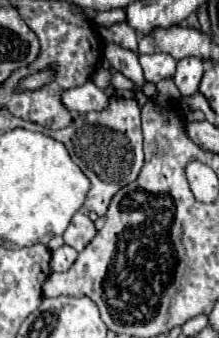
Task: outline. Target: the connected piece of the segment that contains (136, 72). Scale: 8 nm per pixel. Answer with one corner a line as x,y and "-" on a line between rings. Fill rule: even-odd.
107,44
105,46
105,58
111,64
111,68
121,72
125,78
129,78
137,86
137,102
139,102
139,106
143,106
149,100
149,96
143,94
145,78
143,78
143,68
137,60
137,54
127,50
127,48
121,48
117,44

